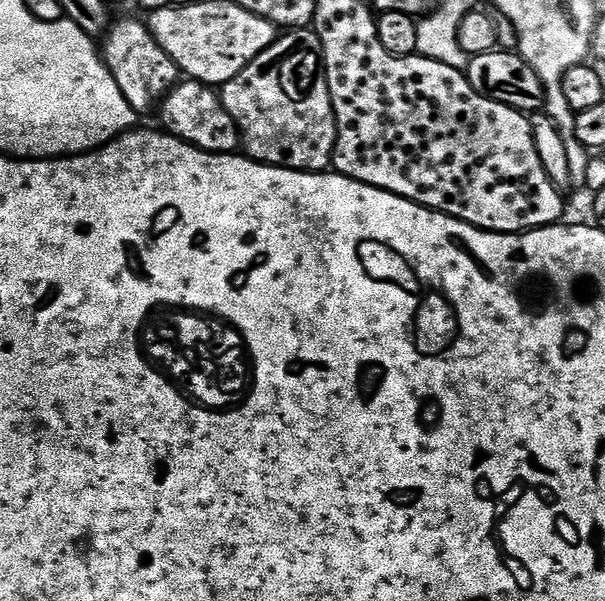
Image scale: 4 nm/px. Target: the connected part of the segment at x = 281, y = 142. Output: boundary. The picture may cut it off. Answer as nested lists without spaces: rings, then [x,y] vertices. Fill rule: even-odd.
[[[311,27],[285,31],[237,76],[230,78],[230,82],[223,84],[219,93],[230,118],[234,118],[243,151],[249,160],[273,164],[276,168],[293,168],[299,172],[326,172],[332,168],[336,119],[324,73],[322,46],[318,34]]]

